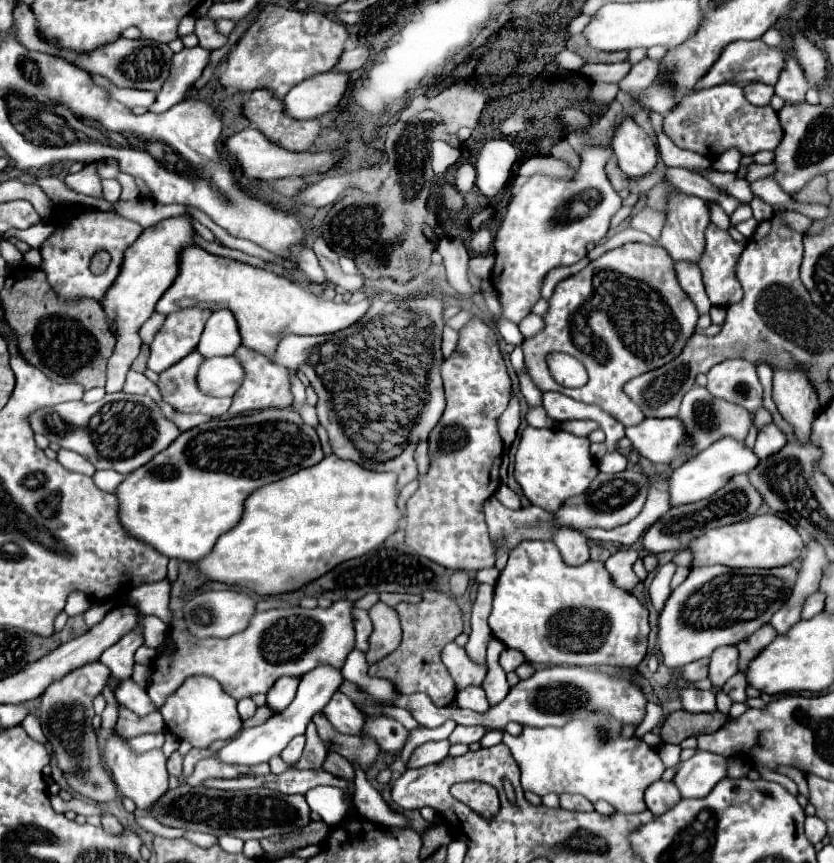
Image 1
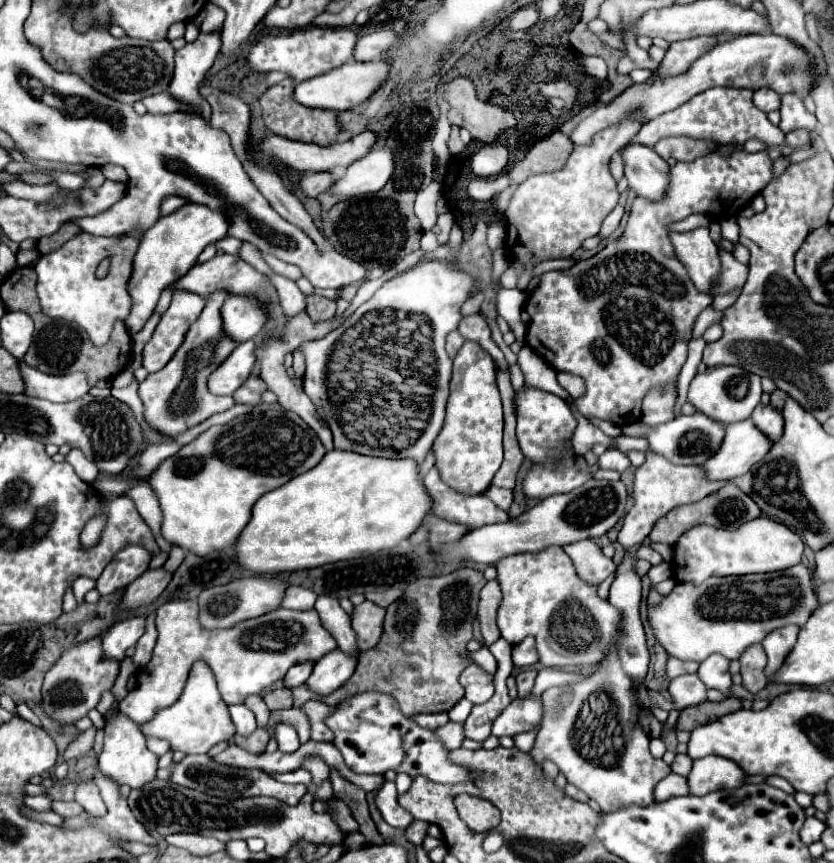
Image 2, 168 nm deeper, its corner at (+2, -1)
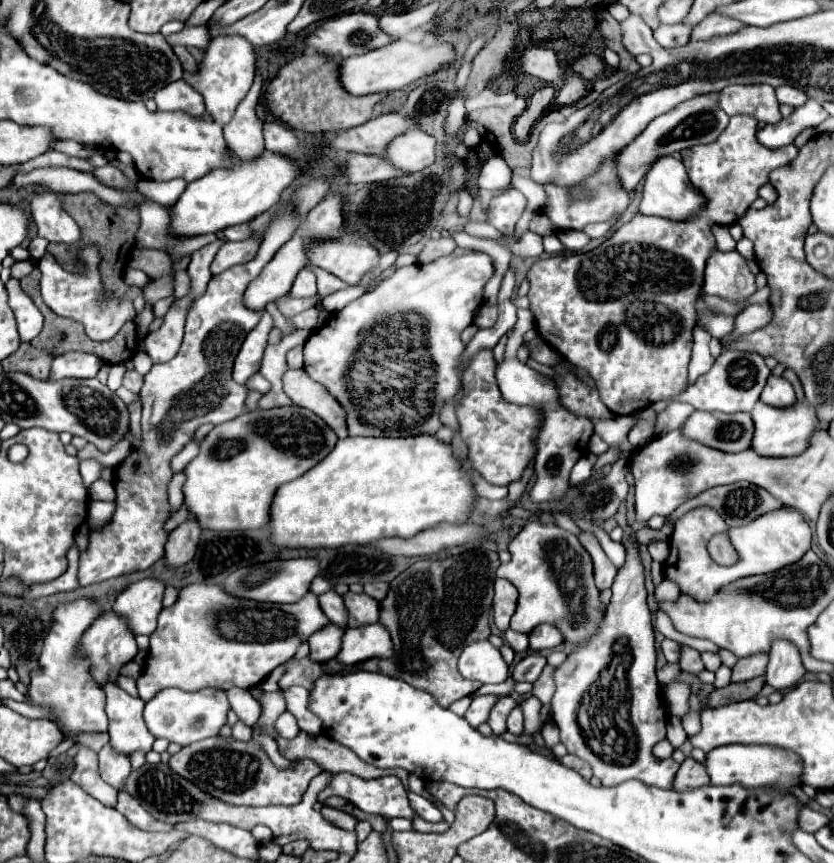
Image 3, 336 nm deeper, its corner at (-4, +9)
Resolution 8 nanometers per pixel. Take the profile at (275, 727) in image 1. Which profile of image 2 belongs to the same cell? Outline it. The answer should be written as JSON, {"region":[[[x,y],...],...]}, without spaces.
{"region":[[[333,649],[315,663],[315,669],[307,683],[315,693],[329,695],[333,693],[333,689],[339,689],[353,675],[355,667],[357,657],[347,655],[341,649]]]}

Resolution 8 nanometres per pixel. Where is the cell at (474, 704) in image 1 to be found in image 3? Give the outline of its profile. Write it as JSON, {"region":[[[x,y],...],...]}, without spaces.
{"region":[[[477,641],[463,649],[459,657],[459,673],[479,683],[503,683],[507,679],[507,663],[497,647],[489,641]]]}

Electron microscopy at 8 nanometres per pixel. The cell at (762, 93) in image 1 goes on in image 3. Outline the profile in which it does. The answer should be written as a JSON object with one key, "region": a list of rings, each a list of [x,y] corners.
{"region":[[[791,85],[775,87],[775,95],[777,95],[779,103],[791,105],[791,107],[799,107],[799,105],[803,105],[807,101],[807,95],[803,91],[799,91],[797,87],[791,87]]]}

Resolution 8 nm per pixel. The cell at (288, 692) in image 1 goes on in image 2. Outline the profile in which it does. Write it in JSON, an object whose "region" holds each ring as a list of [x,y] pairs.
{"region":[[[309,661],[299,663],[299,665],[293,665],[293,667],[287,671],[287,675],[285,675],[285,687],[287,687],[287,689],[293,689],[293,687],[305,683],[305,681],[309,679],[309,673],[313,671],[313,665],[315,665],[315,663],[309,663]]]}

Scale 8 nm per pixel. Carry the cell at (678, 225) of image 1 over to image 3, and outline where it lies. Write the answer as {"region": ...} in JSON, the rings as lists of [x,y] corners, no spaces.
{"region":[[[715,249],[707,259],[703,293],[743,301],[747,295],[755,293],[755,277],[737,251]]]}

